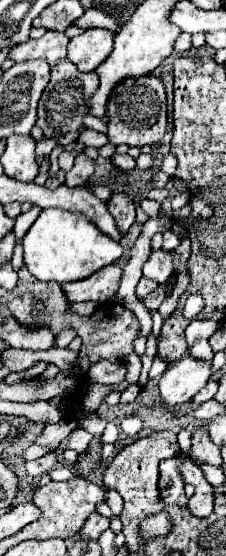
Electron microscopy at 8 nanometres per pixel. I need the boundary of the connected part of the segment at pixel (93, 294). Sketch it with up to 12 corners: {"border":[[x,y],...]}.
{"border":[[106,266],[64,284],[68,302],[104,302],[118,292],[122,270]]}

